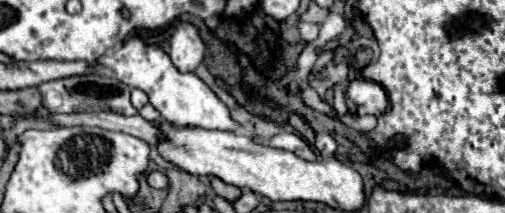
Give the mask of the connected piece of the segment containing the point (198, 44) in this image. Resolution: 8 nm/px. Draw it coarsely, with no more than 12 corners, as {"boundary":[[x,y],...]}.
{"boundary":[[176,22],[170,56],[182,72],[194,72],[204,42],[190,22]]}

